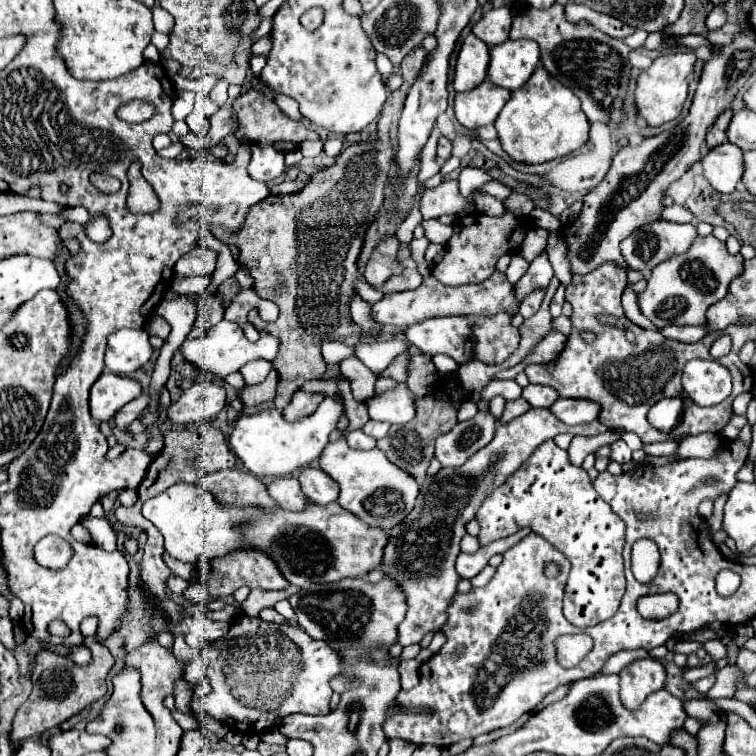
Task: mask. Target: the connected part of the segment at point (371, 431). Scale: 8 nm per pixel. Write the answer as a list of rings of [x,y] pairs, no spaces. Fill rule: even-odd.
[[[368,421],[368,423],[364,425],[364,429],[362,429],[362,431],[364,431],[368,437],[382,439],[382,437],[386,437],[388,429],[390,429],[390,425],[388,425],[388,423],[380,423],[380,421]]]

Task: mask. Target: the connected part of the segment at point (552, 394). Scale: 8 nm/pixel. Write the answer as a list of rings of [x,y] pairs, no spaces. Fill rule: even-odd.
[[[528,385],[522,391],[522,397],[530,403],[530,407],[550,407],[558,399],[558,393],[548,385]]]

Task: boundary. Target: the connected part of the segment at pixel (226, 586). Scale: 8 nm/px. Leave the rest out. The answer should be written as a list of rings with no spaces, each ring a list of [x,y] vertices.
[[[236,551],[228,557],[212,561],[212,571],[206,585],[210,595],[228,597],[244,585],[250,589],[284,589],[288,587],[288,581],[264,553]]]

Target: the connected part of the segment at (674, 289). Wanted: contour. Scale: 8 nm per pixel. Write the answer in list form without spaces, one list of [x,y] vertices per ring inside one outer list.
[[[712,235],[710,237],[698,237],[686,253],[682,253],[674,259],[668,259],[668,261],[664,261],[652,269],[646,291],[638,295],[640,311],[660,329],[666,325],[672,325],[672,323],[674,325],[702,325],[706,321],[708,307],[714,305],[716,301],[720,301],[722,297],[726,297],[730,281],[742,273],[742,261],[744,261],[742,255],[730,255],[726,251],[726,245],[722,241],[718,241],[716,237],[712,237]]]

